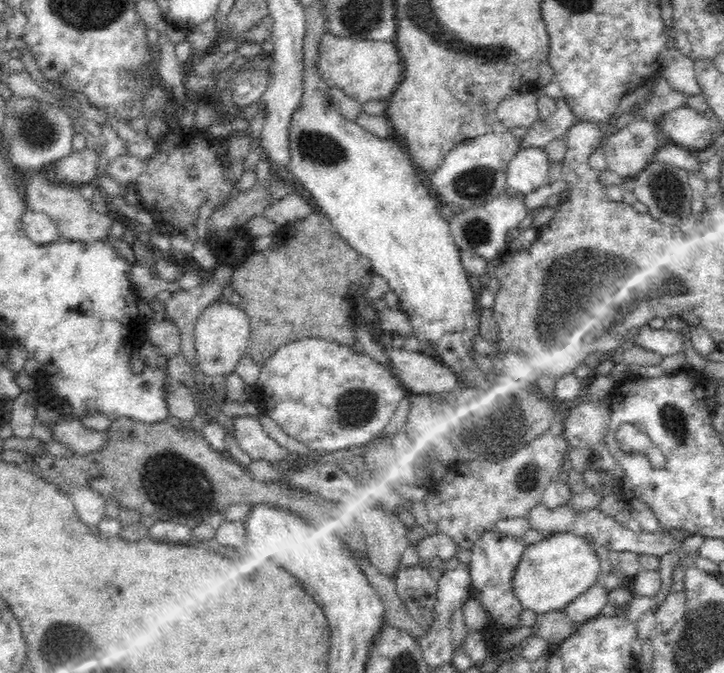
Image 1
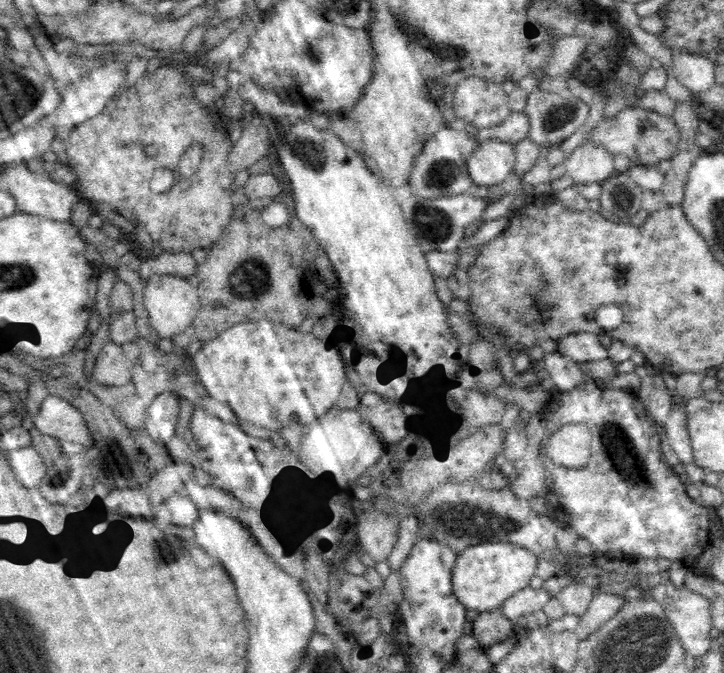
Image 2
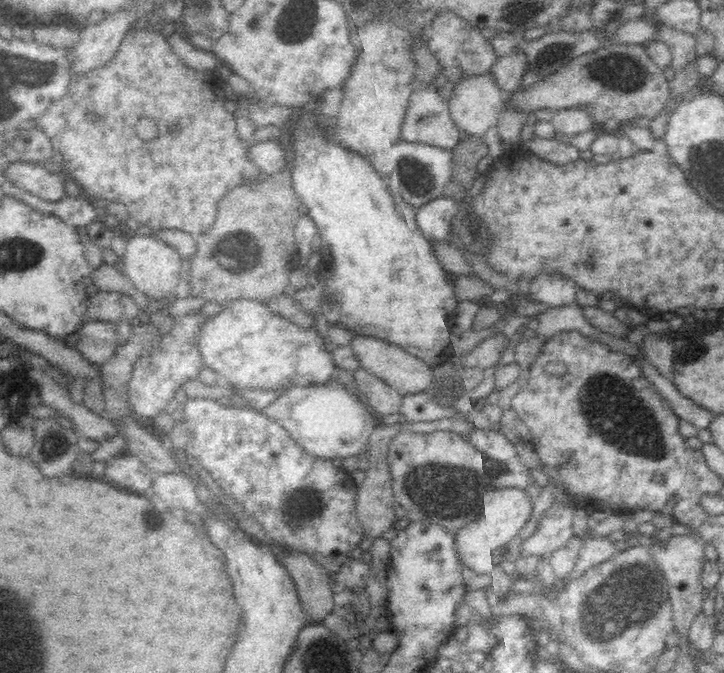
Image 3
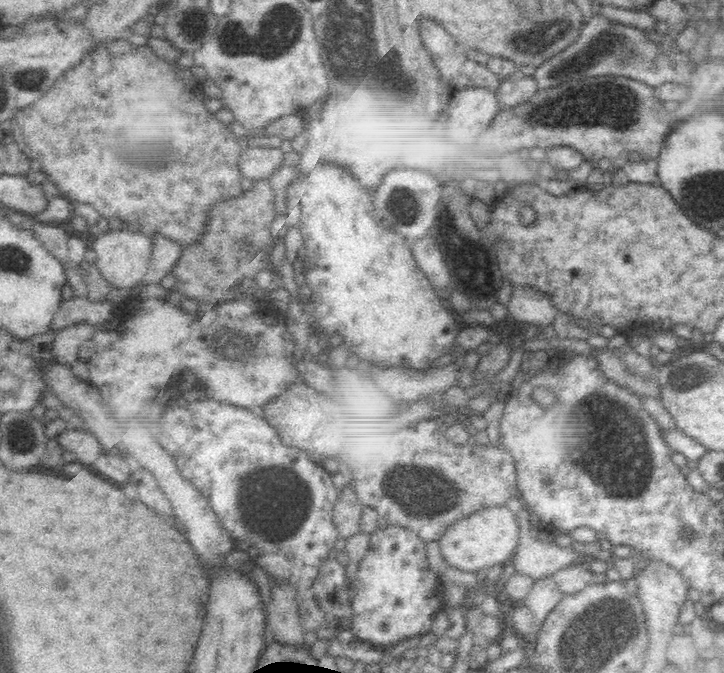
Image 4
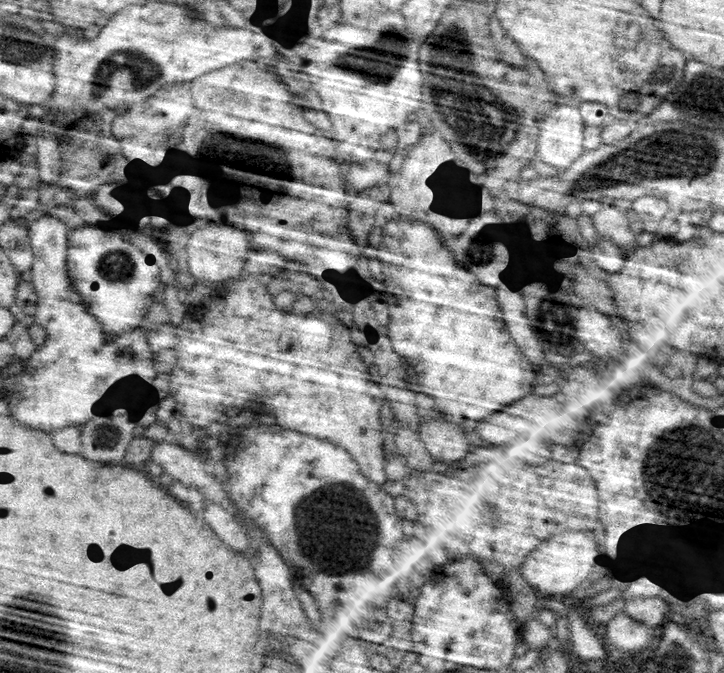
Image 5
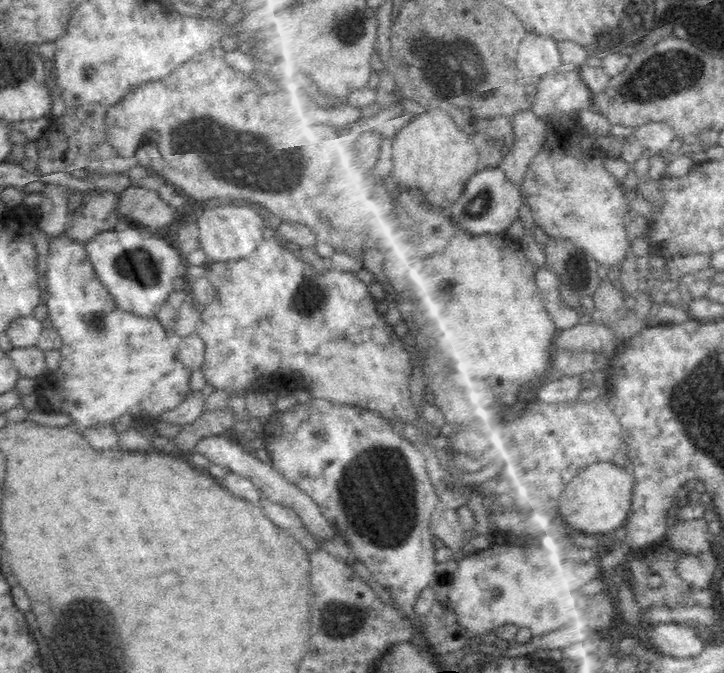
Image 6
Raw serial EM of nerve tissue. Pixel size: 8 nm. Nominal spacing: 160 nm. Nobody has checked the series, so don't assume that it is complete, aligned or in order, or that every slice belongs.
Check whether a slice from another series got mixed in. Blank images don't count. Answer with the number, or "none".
none

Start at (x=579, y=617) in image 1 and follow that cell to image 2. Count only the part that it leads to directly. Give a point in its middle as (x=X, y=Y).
(x=530, y=600)

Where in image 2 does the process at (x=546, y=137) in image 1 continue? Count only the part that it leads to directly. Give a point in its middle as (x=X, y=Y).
(x=555, y=115)

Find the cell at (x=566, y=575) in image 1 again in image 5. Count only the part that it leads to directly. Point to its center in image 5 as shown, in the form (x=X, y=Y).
(x=561, y=565)

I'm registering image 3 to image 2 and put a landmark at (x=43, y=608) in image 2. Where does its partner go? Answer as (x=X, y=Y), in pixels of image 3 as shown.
(x=34, y=590)

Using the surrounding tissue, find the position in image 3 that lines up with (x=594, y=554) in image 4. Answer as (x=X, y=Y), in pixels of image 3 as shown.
(x=617, y=521)

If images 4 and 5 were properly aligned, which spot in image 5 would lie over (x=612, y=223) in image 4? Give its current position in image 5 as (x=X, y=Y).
(x=691, y=276)

